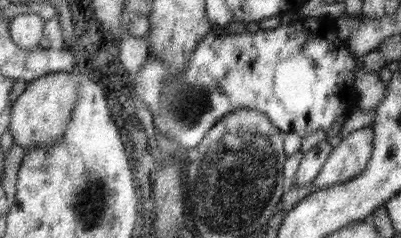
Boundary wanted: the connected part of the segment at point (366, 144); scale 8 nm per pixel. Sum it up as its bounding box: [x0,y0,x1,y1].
[312,126,375,192]

